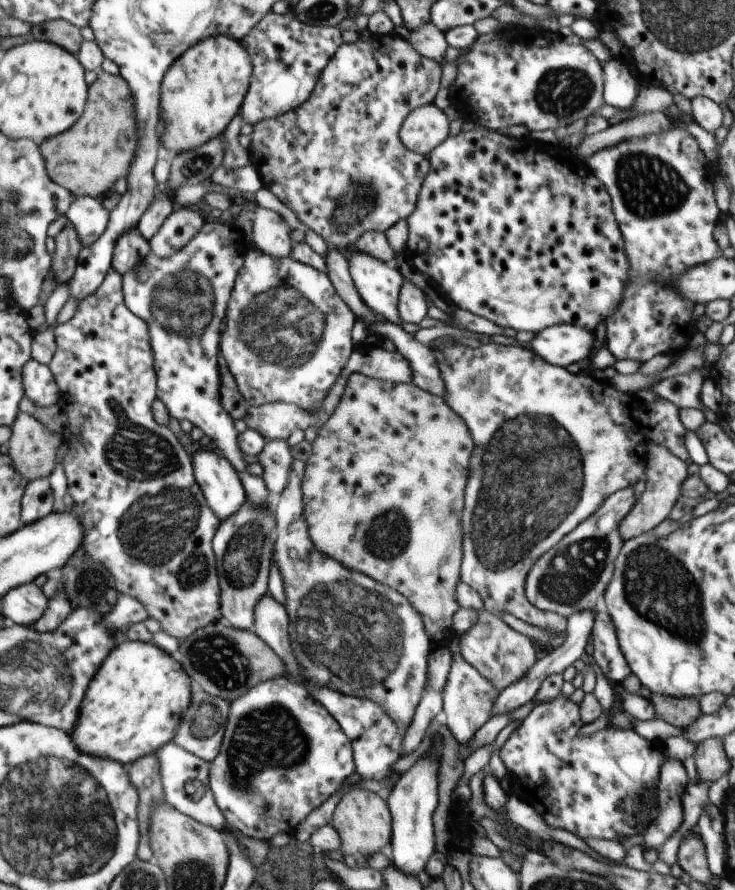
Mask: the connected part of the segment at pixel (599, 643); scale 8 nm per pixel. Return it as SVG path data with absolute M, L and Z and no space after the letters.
M597 613L591 631L592 658L609 682L622 684L631 675L630 668L620 651L616 630L607 613Z

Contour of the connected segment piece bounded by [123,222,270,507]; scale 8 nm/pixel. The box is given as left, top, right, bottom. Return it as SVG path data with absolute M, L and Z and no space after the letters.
M205 222L195 238L168 259L158 259L150 252L146 259L123 276L123 294L126 296L127 308L149 325L152 334L154 368L158 374L158 400L165 405L171 419L179 422L188 420L200 428L204 435L210 437L218 452L232 464L242 480L247 502L256 507L266 507L269 504L270 490L264 483L262 474L247 471L249 466L240 448L240 435L234 426L234 420L222 407L219 394L218 354L222 352L222 334L219 327L226 320L228 302L231 300L236 278L252 248L252 243L248 244L242 232L235 226Z

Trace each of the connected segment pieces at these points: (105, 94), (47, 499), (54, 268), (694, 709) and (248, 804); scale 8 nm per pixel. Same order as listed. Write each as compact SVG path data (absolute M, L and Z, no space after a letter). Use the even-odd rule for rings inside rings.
M100 70L97 80L91 85L87 110L84 110L83 117L63 134L48 138L41 143L41 153L47 162L48 175L75 197L102 198L106 192L112 190L118 178L127 178L132 170L132 162L136 158L136 149L140 144L136 124L135 98L130 84L120 74L113 76Z
M41 478L27 482L27 489L22 499L22 522L24 525L53 512L54 494L48 478Z
M68 224L55 237L56 252L51 257L51 272L58 285L68 283L75 272L76 260L81 250L81 243L72 227Z
M652 693L650 702L654 706L656 718L683 730L694 725L701 716L701 707L696 697L673 698Z
M275 677L257 683L244 695L229 703L229 718L218 757L210 764L210 786L215 796L215 802L220 811L226 816L227 824L243 836L254 839L272 840L276 834L288 833L293 835L297 826L316 808L326 802L347 778L355 773L352 742L340 729L335 719L297 682L288 677Z

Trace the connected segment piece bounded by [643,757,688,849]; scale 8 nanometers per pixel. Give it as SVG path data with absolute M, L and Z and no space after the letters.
M666 757L655 792L657 815L643 833L648 847L662 848L666 840L680 828L683 822L681 798L687 782L683 764Z

